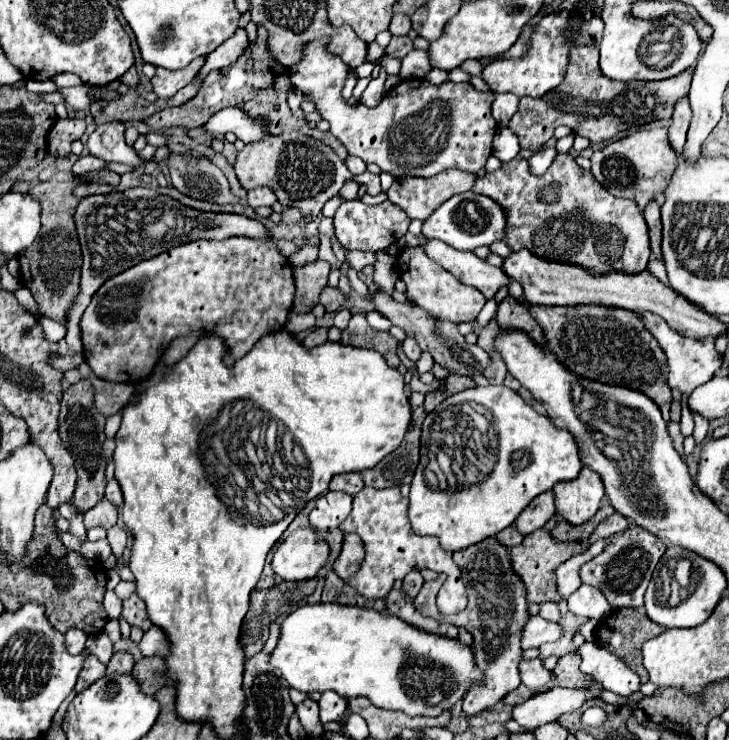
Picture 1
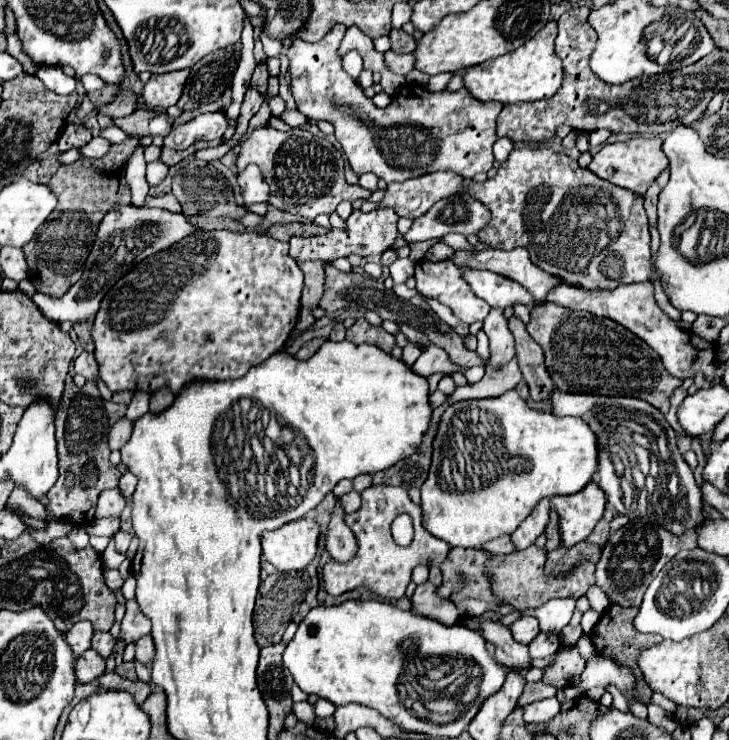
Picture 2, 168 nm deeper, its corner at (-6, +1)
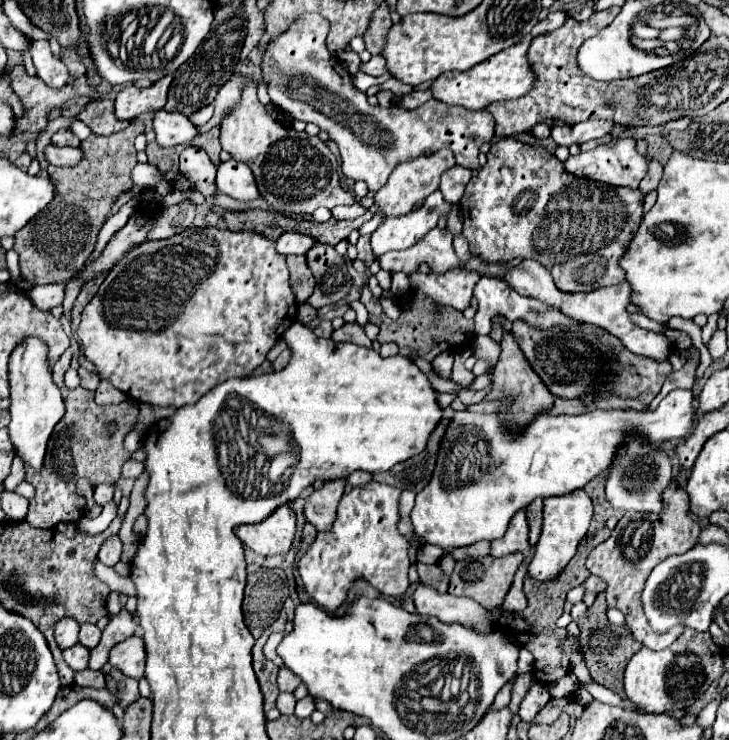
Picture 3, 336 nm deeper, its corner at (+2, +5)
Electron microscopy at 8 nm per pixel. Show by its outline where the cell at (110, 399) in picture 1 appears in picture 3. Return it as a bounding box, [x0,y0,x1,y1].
[96,382,128,404]

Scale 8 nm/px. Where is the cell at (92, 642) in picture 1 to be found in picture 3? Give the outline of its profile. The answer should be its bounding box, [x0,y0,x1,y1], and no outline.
[80,624,102,650]

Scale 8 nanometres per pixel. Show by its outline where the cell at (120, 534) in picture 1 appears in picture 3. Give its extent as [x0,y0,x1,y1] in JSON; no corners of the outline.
[98,536,122,566]

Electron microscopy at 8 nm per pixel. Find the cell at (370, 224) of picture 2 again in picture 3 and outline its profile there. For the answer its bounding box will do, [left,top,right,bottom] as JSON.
[278,232,318,254]

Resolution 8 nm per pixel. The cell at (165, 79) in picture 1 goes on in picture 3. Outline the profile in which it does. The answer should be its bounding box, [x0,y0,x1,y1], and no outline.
[116,74,172,120]

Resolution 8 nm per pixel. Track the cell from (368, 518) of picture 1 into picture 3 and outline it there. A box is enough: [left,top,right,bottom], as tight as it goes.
[298,482,420,612]

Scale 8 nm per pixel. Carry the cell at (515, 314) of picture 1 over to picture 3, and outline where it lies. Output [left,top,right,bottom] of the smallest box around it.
[486,330,554,428]

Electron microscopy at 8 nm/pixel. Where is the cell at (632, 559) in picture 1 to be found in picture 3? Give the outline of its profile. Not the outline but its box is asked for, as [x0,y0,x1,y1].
[586,488,700,650]

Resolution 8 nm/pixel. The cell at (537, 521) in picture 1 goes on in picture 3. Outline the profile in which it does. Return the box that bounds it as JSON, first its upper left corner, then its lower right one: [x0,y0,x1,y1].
[492,510,530,556]

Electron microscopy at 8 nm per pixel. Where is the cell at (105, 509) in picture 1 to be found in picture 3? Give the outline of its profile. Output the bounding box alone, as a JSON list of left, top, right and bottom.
[94,484,114,506]

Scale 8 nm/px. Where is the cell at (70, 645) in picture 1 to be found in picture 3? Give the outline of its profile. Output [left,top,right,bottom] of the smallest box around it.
[54,618,80,650]

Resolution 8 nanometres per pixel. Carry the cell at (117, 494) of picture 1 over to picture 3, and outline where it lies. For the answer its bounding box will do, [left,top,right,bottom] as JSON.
[122,460,142,478]

